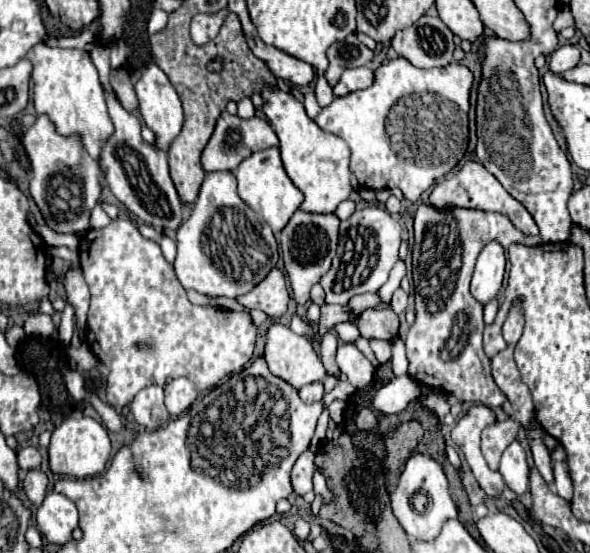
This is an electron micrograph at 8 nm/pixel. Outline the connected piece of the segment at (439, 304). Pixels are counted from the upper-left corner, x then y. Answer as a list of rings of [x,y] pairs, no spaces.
[[[422,202],[414,216],[414,234],[416,242],[412,246],[412,262],[414,262],[414,292],[416,292],[416,322],[412,324],[408,338],[406,338],[406,352],[410,360],[410,376],[424,384],[426,388],[442,388],[444,392],[456,396],[460,402],[482,402],[486,406],[502,406],[506,396],[496,386],[492,372],[490,372],[490,358],[484,354],[482,348],[482,306],[470,296],[470,278],[474,272],[476,258],[480,250],[496,240],[507,250],[510,244],[526,244],[536,246],[536,238],[522,236],[518,228],[504,216],[504,214],[492,214],[472,208],[444,208],[438,210],[428,202]]]

